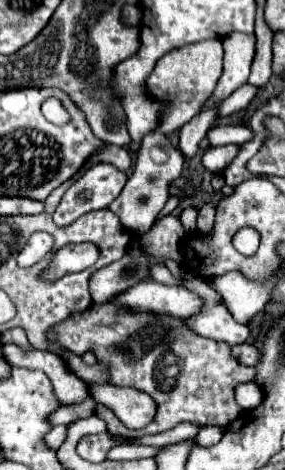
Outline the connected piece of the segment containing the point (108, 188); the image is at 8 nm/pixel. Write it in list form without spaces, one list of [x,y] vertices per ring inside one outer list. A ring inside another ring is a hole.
[[[97,164],[89,168],[63,194],[57,210],[53,212],[53,220],[57,226],[69,226],[69,222],[75,222],[91,210],[107,208],[121,194],[125,182],[127,174],[111,164]]]

